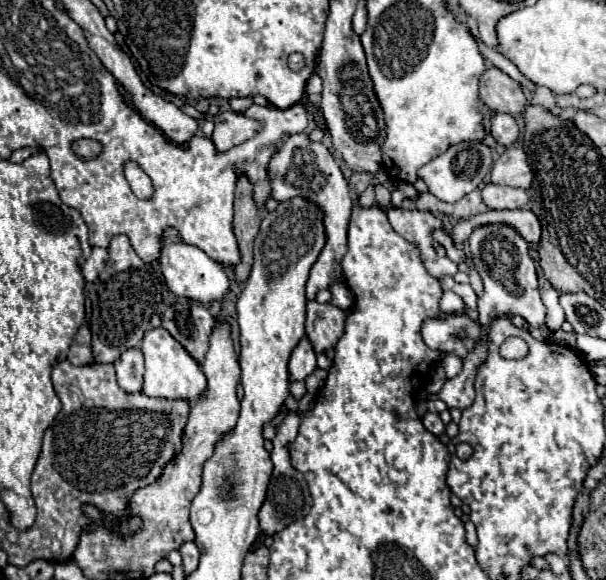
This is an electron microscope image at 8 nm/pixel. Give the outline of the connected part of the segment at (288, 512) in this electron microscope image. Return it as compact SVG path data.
M288 411L282 425L278 427L278 433L276 433L276 439L272 441L274 443L274 451L272 451L272 463L274 463L274 473L272 473L272 479L270 479L270 485L268 485L268 495L266 495L266 501L258 513L260 517L260 529L268 535L274 535L278 531L282 531L284 527L288 527L290 523L294 521L300 521L308 515L310 505L308 504L308 483L304 479L304 475L292 467L290 463L290 455L288 455L288 449L286 445L290 441L294 441L294 437L298 435L298 425L302 421L302 413L298 411Z

